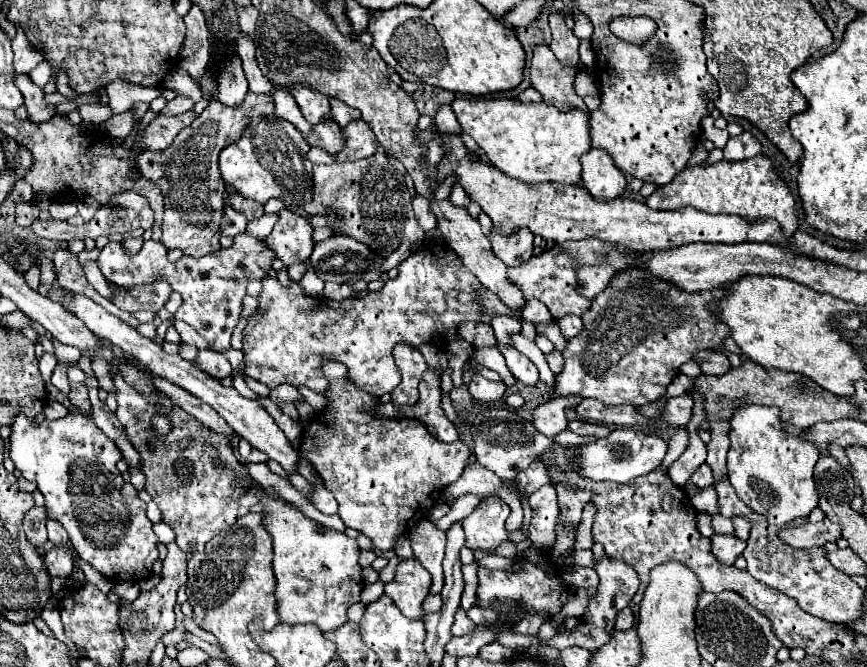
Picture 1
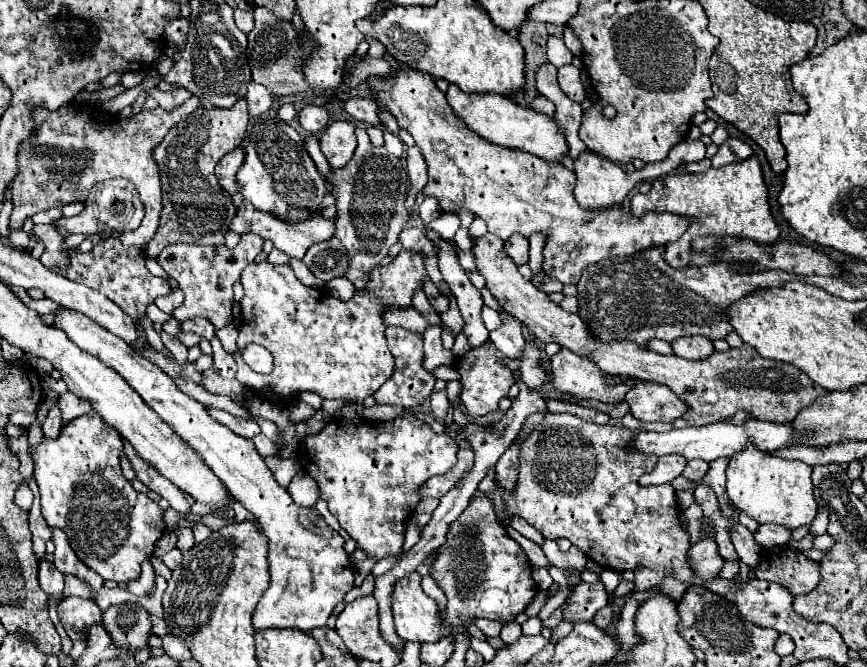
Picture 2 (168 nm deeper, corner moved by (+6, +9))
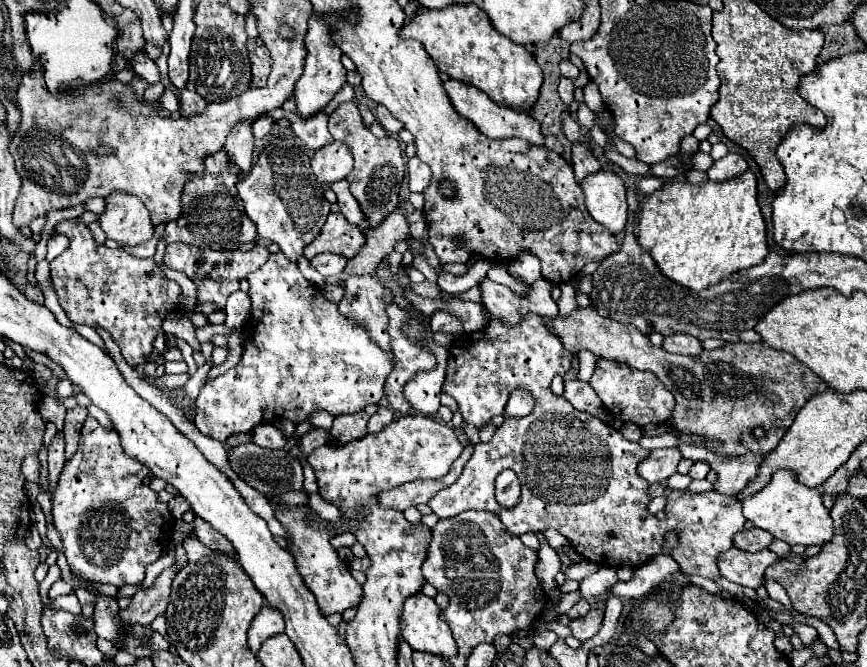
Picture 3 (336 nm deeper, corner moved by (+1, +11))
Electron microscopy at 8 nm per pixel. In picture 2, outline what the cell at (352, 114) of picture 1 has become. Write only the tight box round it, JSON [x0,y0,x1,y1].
[343,97,379,125]

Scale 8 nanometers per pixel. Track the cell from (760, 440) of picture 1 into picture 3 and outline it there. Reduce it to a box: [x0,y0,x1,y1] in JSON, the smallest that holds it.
[744,469,834,545]

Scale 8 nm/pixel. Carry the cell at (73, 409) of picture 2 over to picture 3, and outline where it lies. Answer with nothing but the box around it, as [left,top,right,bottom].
[64,407,88,459]

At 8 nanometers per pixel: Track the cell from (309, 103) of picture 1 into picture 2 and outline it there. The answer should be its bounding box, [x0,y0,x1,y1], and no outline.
[299,103,329,135]

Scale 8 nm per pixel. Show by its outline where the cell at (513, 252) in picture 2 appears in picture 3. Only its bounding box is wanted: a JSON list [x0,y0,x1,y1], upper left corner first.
[508,253,540,285]

